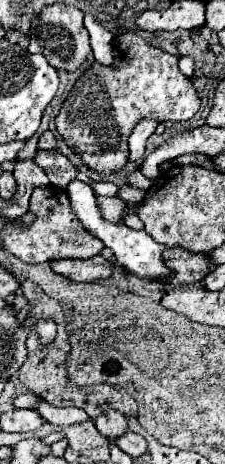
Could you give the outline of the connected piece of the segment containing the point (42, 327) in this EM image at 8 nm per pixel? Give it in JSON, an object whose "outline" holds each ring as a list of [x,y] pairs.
{"outline":[[[40,320],[40,322],[36,324],[36,334],[40,336],[42,344],[52,342],[54,336],[56,336],[56,324],[54,324],[52,320]]]}

